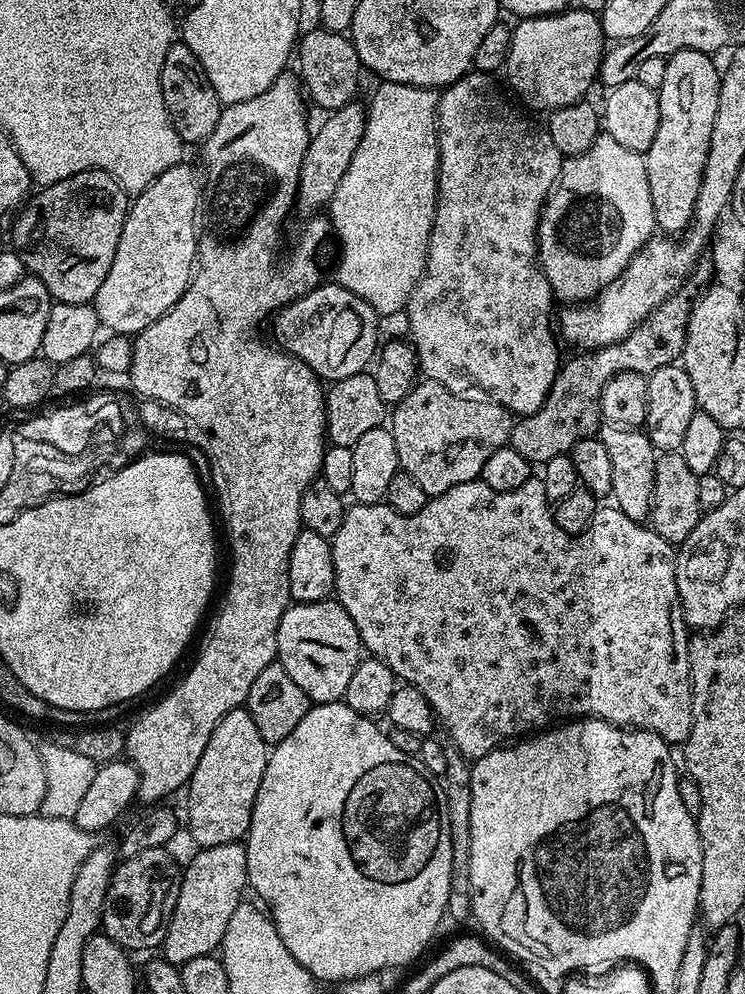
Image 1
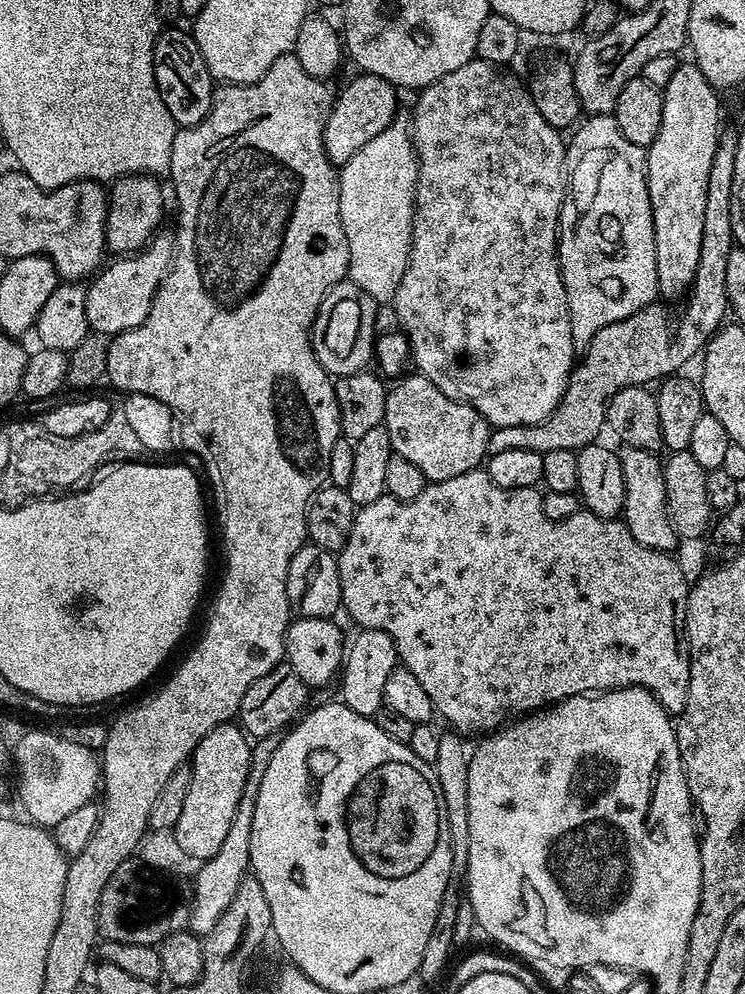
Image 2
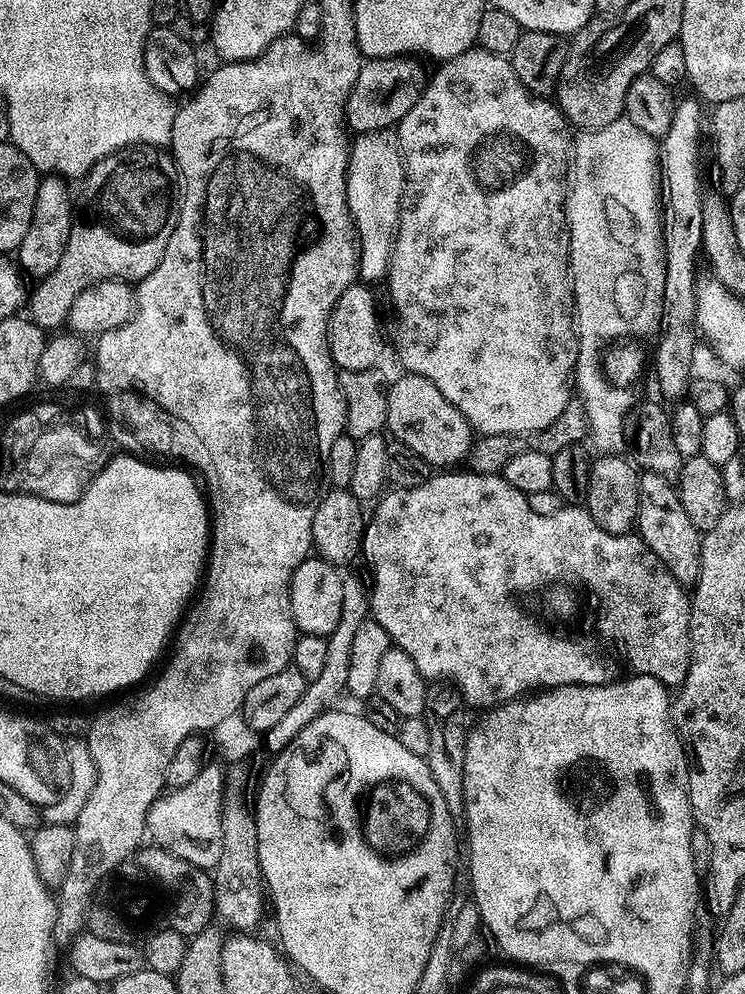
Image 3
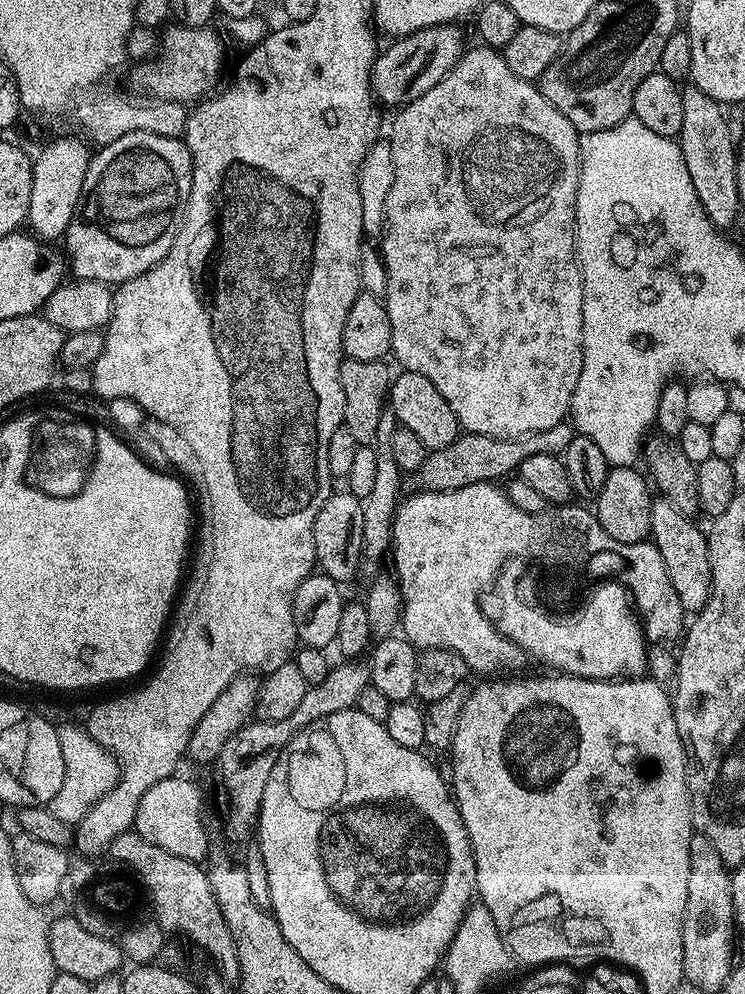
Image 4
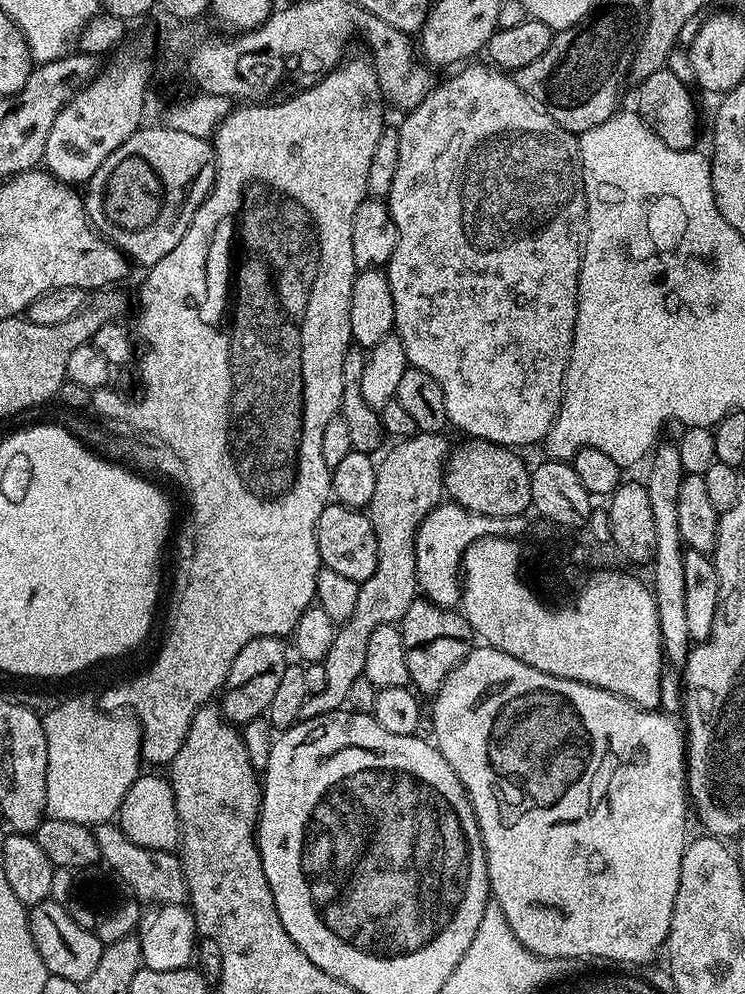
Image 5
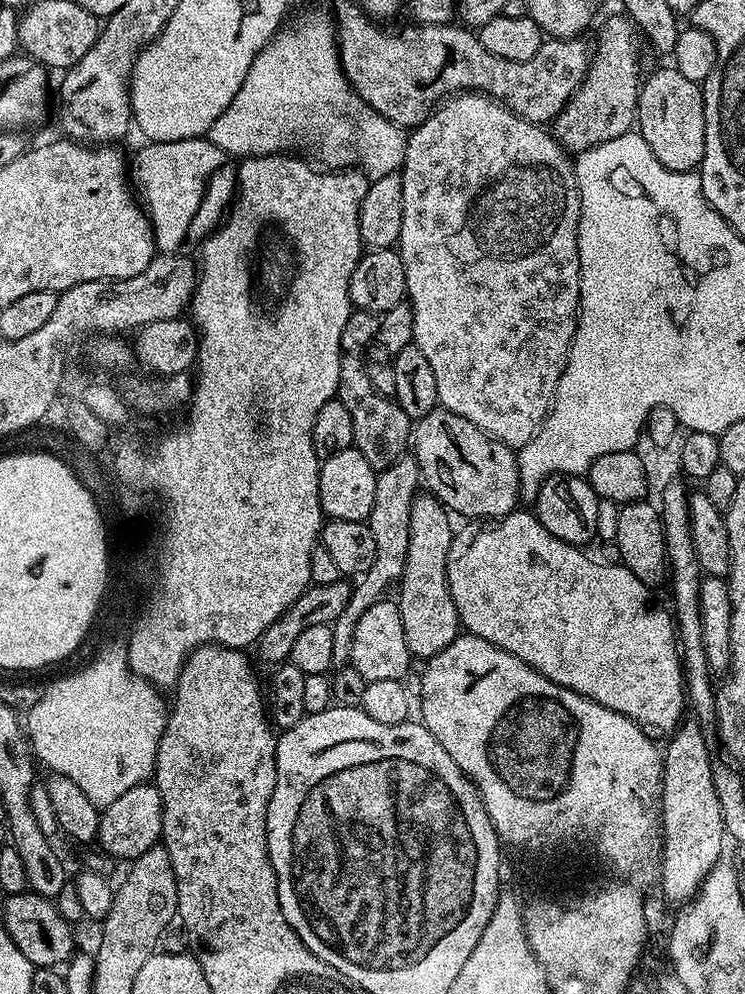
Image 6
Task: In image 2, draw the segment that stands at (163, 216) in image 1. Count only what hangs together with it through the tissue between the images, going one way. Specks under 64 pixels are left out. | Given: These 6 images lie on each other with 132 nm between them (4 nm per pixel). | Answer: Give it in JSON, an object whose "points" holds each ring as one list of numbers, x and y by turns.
{"points":[[157,231,156,235,139,252,124,254,113,259,116,261,112,265,109,263,87,285,84,297,84,318,93,333,111,338,146,322,150,314,152,299,156,297,156,291,159,290,160,283,164,281,164,276,172,265,172,255,176,253,173,233,164,231]]}

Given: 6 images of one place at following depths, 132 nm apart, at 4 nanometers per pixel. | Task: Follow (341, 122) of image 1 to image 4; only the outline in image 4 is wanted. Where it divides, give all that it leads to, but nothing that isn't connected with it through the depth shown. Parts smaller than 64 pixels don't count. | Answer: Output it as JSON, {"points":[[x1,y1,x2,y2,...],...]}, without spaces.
{"points":[[455,23,439,24,412,32,391,41,388,49,377,55,372,63,372,91,381,105,403,106,422,98,426,90,438,86,448,71,460,61,466,51,464,36]]}

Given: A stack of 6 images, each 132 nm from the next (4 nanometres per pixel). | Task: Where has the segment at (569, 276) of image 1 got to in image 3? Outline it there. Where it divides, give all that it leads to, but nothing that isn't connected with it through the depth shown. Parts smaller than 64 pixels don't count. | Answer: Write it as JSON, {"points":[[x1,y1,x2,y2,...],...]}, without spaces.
{"points":[[626,118,610,122,610,126,589,128,579,135,570,149,570,183,564,206,568,219,568,270,576,303,576,336,580,339,574,392,584,405,591,447,596,447,595,451,600,454,620,454,626,448,624,420,634,407,633,389,617,386,608,379,602,357,613,342,648,336,662,324,667,262,664,260,662,200,658,195,660,150,657,137,646,134,646,130,638,130,634,122]]}

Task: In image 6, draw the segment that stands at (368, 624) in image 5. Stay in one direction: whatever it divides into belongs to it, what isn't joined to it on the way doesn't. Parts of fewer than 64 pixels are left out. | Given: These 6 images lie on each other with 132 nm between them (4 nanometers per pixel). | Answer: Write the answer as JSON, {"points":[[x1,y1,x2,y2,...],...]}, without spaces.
{"points":[[411,454,401,456,390,467,383,469,377,475,374,506,366,521,370,526,370,534,374,534,374,562,370,566,370,570,355,581,350,602,346,602,346,610,342,610,342,614,332,625,334,634,333,665,344,666,349,663,354,626,358,626,358,618,362,618,362,614,366,614,366,610,370,610,370,606,385,599,387,592,384,591,391,584,393,587,403,574,403,566,407,558,407,543,410,537,408,523,410,522,411,504,418,495,421,484,420,467,416,465,416,457]]}

